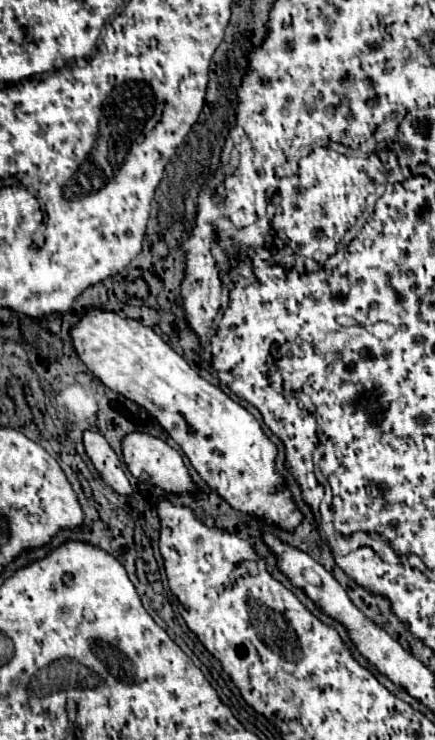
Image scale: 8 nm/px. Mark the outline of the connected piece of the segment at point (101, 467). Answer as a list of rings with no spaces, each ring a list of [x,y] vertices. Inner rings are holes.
[[[85,431],[83,441],[85,441],[85,451],[87,451],[91,463],[95,465],[95,469],[99,471],[101,479],[107,485],[111,485],[119,495],[131,495],[133,487],[123,471],[123,465],[119,463],[119,457],[115,455],[115,451],[107,443],[107,439],[101,433]]]

